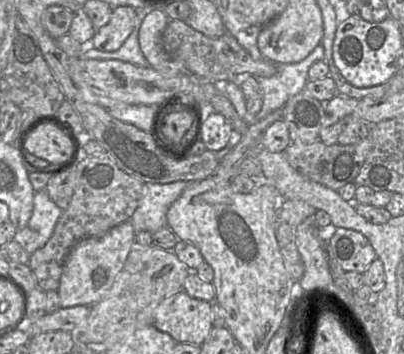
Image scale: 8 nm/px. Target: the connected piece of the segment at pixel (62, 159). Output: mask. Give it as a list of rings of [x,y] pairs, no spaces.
[[[42,123],[24,140],[25,152],[29,152],[57,166],[71,163],[78,151],[76,142],[62,128],[52,123]]]

